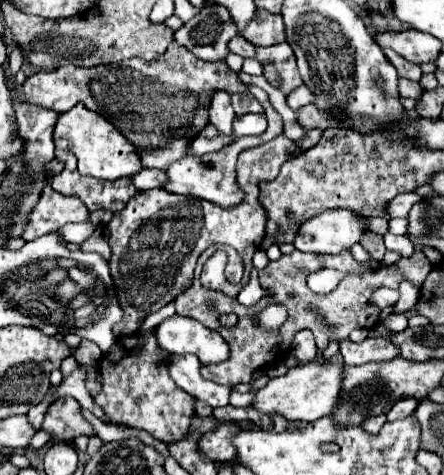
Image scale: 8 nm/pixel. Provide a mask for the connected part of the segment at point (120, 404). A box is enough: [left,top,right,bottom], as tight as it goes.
[94,333,194,445]

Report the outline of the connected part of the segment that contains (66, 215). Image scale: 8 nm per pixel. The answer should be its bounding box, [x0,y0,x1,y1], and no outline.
[26,185,88,241]

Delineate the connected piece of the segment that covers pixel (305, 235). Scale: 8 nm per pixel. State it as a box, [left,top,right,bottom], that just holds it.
[294,209,366,255]

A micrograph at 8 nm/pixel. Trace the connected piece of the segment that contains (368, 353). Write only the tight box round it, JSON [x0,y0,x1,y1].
[340,337,400,365]

